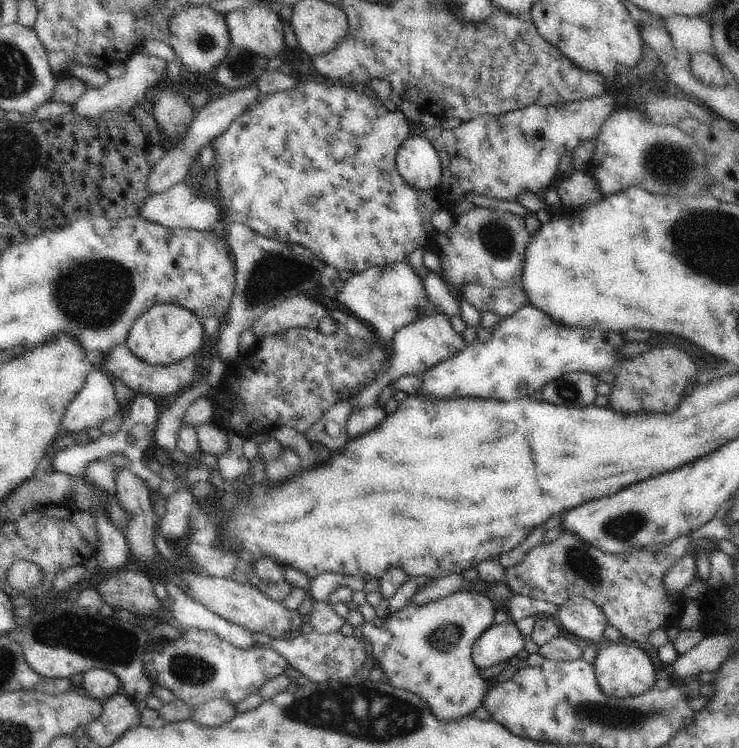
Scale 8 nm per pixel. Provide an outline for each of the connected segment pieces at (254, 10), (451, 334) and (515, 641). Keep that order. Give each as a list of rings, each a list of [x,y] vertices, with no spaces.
[[[252,4],[252,6],[245,6],[234,10],[234,12],[229,12],[225,19],[231,34],[231,44],[235,47],[259,55],[258,57],[264,57],[267,62],[272,58],[282,56],[282,52],[284,52],[284,28],[277,9],[266,5]]]
[[[444,314],[430,315],[415,323],[402,327],[393,338],[393,347],[389,351],[389,362],[385,372],[368,388],[364,388],[358,396],[352,399],[351,412],[375,406],[383,388],[404,374],[422,376],[429,368],[462,352],[468,346],[465,338],[454,330],[449,318]]]
[[[508,620],[499,625],[492,625],[476,642],[471,650],[474,664],[480,669],[508,662],[524,650],[524,637],[516,623]]]

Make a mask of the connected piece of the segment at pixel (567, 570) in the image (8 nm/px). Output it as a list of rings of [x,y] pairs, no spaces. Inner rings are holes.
[[[563,532],[551,544],[544,545],[542,542],[524,558],[523,562],[508,568],[505,571],[504,582],[507,583],[513,594],[522,594],[522,596],[528,596],[534,600],[553,602],[558,606],[573,597],[587,599],[602,609],[609,624],[620,630],[624,641],[647,643],[651,632],[659,628],[668,628],[668,624],[676,624],[681,619],[686,598],[683,593],[678,598],[668,593],[664,577],[670,568],[691,552],[693,542],[690,535],[684,535],[656,552],[649,549],[636,549],[624,555],[622,553],[611,555],[589,545],[576,535]]]

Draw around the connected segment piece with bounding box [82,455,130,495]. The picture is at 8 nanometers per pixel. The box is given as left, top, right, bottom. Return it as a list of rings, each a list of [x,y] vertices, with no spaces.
[[[114,455],[87,465],[85,474],[93,485],[96,485],[105,495],[116,495],[115,472],[130,466],[129,457]]]

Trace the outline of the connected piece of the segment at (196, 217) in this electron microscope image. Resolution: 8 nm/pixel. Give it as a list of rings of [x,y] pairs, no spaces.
[[[178,183],[163,193],[150,196],[139,209],[138,215],[146,220],[164,225],[171,229],[196,229],[214,231],[223,217],[222,210],[210,199],[196,196],[186,183]]]

